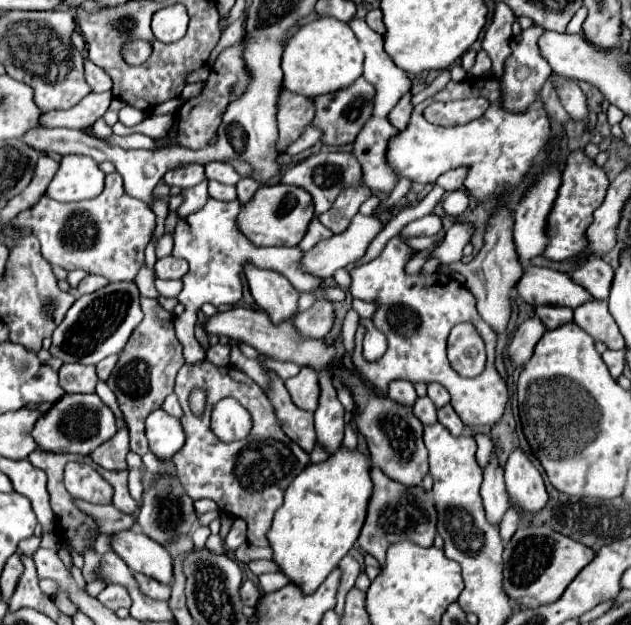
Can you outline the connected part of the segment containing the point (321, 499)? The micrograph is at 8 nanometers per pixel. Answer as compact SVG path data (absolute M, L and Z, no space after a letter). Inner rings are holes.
M339 447L327 461L305 467L285 491L285 503L267 533L275 563L303 593L313 593L355 545L371 499L371 459L359 449Z

